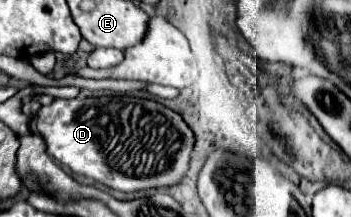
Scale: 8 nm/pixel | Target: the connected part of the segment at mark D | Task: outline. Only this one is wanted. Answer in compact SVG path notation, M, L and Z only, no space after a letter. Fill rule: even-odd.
M129 95L55 99L51 105L39 109L37 129L45 137L49 155L55 157L57 163L117 191L145 191L159 187L167 189L179 185L187 173L189 159L195 149L195 133L179 113L157 101Z

